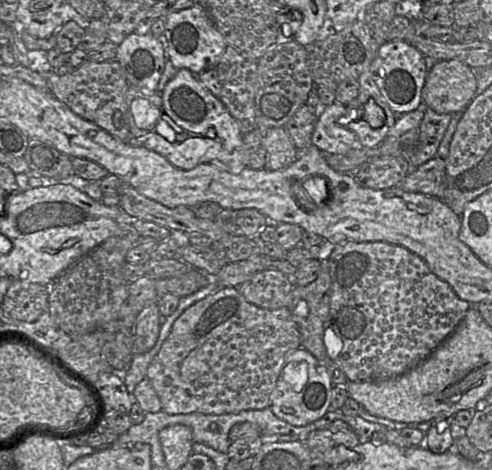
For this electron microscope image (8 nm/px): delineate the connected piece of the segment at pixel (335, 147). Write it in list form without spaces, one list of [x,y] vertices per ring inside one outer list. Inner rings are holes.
[[[334,102],[320,109],[311,142],[322,152],[344,155],[358,145],[355,132],[341,126],[347,106]]]

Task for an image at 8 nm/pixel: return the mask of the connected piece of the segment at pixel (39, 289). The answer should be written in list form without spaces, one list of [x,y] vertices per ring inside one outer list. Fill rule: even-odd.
[[[13,279],[1,307],[13,320],[34,322],[48,311],[49,286]]]

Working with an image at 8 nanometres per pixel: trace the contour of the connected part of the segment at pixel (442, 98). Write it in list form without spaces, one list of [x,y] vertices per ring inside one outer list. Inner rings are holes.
[[[438,60],[428,72],[422,102],[439,114],[463,112],[476,96],[473,70],[458,60]]]

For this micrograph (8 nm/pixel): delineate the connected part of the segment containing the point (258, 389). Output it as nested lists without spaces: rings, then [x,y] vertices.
[[[235,287],[220,288],[214,294],[191,305],[173,323],[169,336],[148,367],[147,377],[151,381],[161,401],[162,411],[169,415],[188,413],[225,414],[249,409],[264,409],[270,405],[271,393],[276,385],[286,358],[297,348],[301,348],[300,332],[289,308],[280,308],[277,310],[260,308],[248,303]]]

